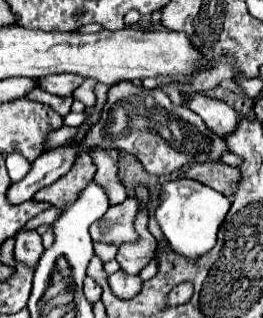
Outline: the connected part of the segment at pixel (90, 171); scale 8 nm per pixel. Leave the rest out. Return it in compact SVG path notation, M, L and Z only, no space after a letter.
M81 154L77 158L75 166L65 176L61 176L55 184L39 190L33 198L51 202L57 208L65 208L67 204L71 204L77 198L81 188L85 188L85 184L89 184L93 180L95 170L97 168L93 164L93 158L89 154Z

